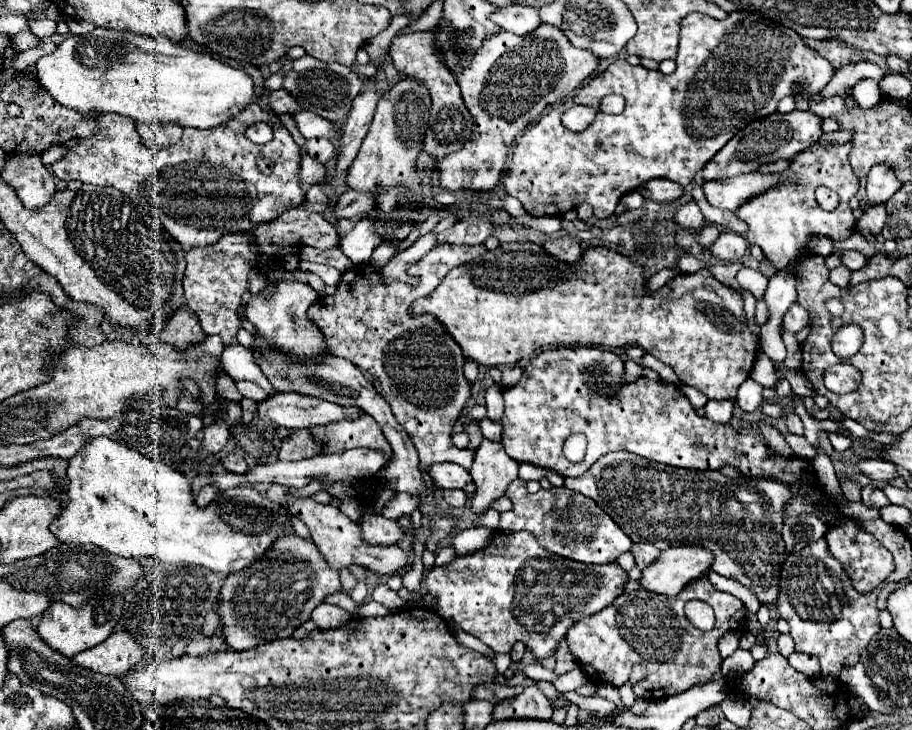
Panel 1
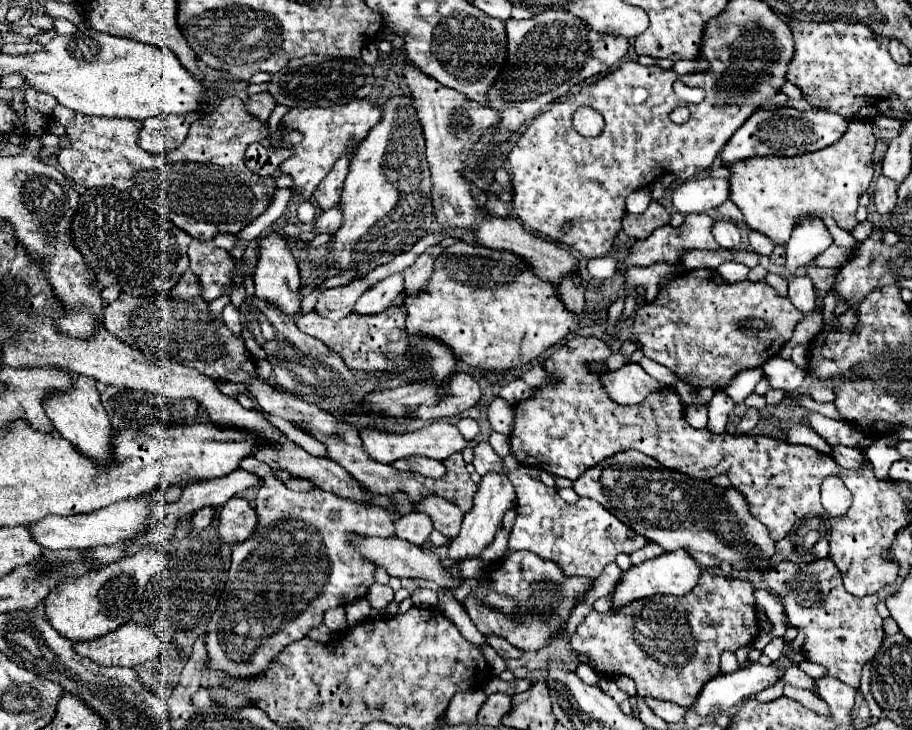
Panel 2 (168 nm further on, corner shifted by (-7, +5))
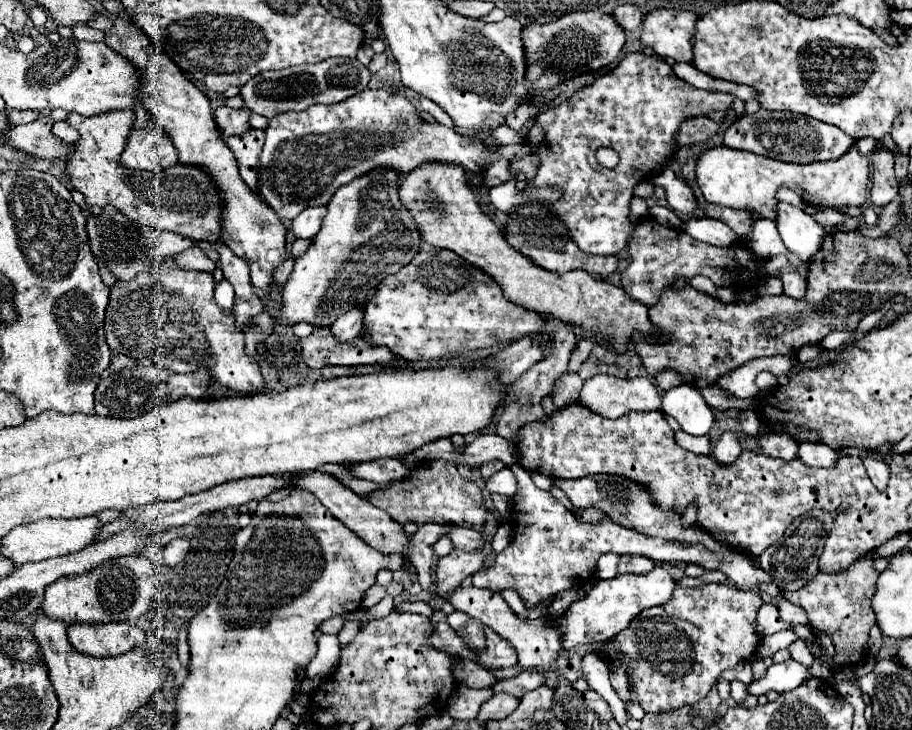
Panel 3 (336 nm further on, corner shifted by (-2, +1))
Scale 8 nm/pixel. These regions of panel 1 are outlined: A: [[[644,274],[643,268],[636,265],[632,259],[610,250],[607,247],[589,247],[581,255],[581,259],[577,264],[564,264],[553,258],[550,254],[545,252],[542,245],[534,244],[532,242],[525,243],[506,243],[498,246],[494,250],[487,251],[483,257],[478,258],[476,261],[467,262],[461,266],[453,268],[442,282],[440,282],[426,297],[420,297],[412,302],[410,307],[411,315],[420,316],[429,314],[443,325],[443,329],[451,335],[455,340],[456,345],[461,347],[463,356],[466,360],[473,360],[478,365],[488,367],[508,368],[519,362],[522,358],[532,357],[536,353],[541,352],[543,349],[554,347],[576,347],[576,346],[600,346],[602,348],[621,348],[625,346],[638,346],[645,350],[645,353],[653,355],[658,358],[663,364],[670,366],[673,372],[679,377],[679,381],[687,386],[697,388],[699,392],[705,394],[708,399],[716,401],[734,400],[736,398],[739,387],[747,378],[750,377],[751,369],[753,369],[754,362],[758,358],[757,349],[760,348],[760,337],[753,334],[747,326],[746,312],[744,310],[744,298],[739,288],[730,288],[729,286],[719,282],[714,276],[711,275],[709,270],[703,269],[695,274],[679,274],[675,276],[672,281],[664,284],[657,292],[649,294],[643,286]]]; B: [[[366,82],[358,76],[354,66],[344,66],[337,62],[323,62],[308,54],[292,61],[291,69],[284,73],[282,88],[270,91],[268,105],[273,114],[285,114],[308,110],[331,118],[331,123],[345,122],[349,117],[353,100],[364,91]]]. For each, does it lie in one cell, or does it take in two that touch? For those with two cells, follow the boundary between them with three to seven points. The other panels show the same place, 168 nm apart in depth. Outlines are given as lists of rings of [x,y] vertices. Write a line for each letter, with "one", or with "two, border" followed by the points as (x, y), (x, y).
A: one
B: two, border (282, 88), (294, 99), (300, 108)

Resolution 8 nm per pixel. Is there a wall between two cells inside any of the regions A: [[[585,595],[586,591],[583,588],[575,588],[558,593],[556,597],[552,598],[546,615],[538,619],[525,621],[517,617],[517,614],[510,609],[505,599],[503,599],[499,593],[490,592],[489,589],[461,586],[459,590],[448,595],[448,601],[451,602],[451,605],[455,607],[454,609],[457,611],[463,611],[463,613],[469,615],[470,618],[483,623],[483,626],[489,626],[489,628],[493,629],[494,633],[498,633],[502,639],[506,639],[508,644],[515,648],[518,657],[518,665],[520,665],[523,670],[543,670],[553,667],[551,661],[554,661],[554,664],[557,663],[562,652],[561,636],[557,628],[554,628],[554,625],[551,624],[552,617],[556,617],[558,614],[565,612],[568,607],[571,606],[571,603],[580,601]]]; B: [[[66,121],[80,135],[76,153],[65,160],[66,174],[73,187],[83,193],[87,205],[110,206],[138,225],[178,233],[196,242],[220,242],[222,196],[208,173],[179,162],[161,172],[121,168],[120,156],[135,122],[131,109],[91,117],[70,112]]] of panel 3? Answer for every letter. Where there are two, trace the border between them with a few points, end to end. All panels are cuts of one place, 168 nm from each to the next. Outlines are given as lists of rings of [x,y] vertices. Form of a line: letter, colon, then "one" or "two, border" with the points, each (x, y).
A: one
B: one

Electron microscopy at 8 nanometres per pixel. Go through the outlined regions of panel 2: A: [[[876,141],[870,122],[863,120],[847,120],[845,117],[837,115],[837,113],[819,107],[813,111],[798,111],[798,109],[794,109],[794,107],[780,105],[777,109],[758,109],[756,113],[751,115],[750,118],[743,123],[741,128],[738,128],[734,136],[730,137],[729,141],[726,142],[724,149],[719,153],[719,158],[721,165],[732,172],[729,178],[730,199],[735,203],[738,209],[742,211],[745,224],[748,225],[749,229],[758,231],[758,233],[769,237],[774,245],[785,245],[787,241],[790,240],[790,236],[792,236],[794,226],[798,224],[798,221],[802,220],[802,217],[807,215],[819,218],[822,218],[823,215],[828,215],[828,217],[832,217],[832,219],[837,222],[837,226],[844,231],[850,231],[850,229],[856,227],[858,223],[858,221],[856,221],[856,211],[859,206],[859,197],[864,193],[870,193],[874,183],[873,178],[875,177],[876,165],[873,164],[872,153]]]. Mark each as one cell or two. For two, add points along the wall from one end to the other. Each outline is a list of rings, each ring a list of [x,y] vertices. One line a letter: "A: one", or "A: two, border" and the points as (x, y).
A: two, border (849, 120), (837, 141), (818, 150), (791, 156), (750, 157), (738, 160), (727, 168)

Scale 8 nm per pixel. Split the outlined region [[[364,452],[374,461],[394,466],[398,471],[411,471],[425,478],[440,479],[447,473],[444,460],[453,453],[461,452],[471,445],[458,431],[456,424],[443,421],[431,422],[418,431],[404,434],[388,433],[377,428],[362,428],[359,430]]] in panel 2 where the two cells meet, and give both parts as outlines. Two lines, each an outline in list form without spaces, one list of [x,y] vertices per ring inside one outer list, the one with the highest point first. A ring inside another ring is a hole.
[[[443,421],[431,422],[426,427],[422,427],[418,431],[410,431],[404,434],[388,433],[377,428],[362,428],[359,430],[362,440],[362,448],[364,452],[374,461],[385,465],[393,466],[394,461],[405,459],[413,455],[429,457],[429,459],[437,459],[444,461],[453,453],[461,452],[471,445],[464,436],[458,431],[456,424],[451,424]]]
[[[418,455],[394,461],[393,466],[398,471],[416,472],[425,478],[432,479],[440,479],[447,473],[447,466],[444,461]]]

